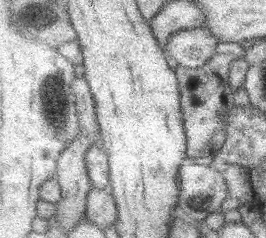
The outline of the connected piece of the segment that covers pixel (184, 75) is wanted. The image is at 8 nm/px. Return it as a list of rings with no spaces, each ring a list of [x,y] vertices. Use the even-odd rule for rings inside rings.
[[[221,43],[218,53],[202,68],[188,68],[179,65],[178,77],[181,80],[181,92],[183,95],[183,110],[185,111],[185,123],[189,136],[189,156],[214,158],[224,150],[228,133],[227,114],[236,106],[236,89],[231,84],[233,62],[247,56],[248,50],[240,43]]]

